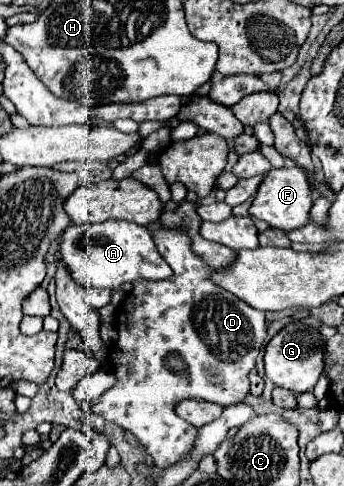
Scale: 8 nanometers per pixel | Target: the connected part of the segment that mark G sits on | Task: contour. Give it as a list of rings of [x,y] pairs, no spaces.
[[[290,322],[266,346],[266,354],[264,354],[266,376],[274,382],[274,386],[288,388],[294,394],[312,390],[322,374],[322,368],[324,368],[322,344],[324,344],[324,340],[322,340],[318,328],[306,326],[304,322]]]

